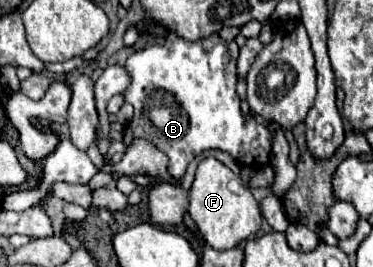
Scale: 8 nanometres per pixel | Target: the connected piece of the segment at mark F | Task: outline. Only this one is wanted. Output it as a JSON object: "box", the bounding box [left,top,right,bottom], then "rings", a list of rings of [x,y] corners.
{"box":[189,157,263,249],"rings":[[[203,157],[199,161],[189,195],[189,215],[197,223],[207,245],[211,245],[213,249],[237,247],[247,237],[253,237],[261,227],[263,217],[249,187],[243,185],[241,177],[235,175],[227,165],[223,165],[215,157]]]}

